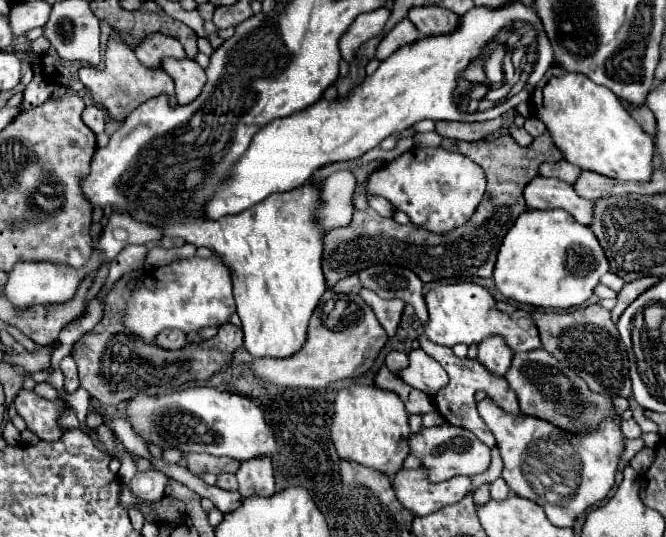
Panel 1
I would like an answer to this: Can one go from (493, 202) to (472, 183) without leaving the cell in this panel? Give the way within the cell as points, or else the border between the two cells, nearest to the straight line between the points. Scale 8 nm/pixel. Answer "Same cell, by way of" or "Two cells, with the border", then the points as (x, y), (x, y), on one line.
Two cells, with the border (446, 233), (465, 225), (472, 218), (478, 205), (484, 198), (487, 189), (487, 179), (484, 169), (475, 161), (461, 153), (448, 151), (442, 146)

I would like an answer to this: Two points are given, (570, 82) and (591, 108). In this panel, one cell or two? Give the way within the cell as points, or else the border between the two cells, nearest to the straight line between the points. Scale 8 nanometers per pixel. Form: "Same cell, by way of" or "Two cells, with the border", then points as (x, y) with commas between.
Same cell, by way of (581, 93)

